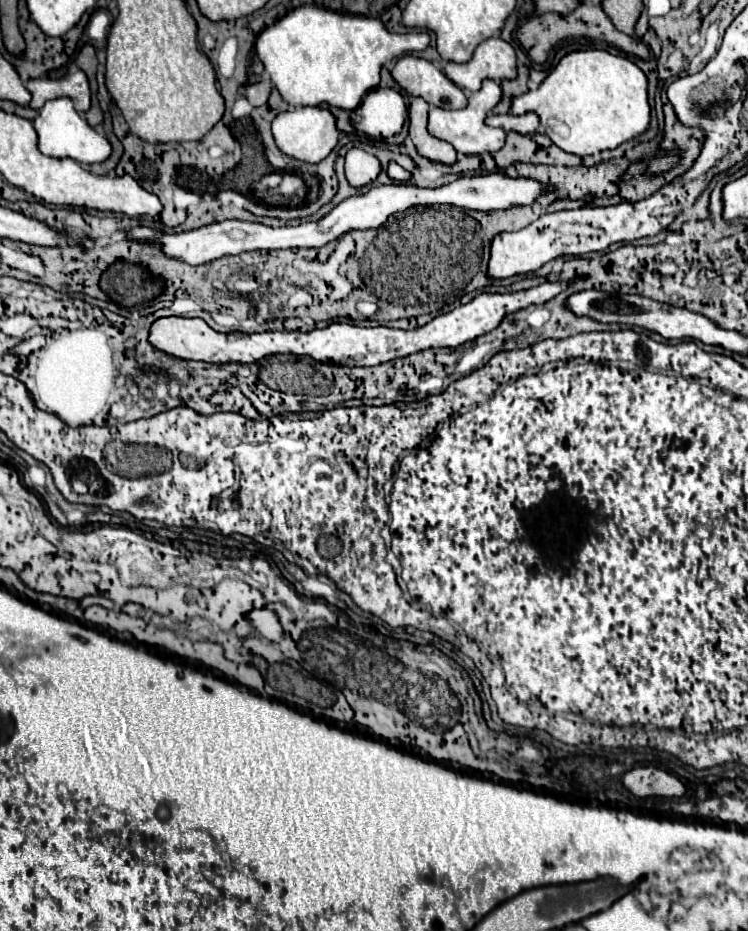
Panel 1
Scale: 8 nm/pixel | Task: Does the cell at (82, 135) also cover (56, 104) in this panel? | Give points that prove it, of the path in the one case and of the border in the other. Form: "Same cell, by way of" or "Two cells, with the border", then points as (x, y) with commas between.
Same cell, by way of (61, 126)

